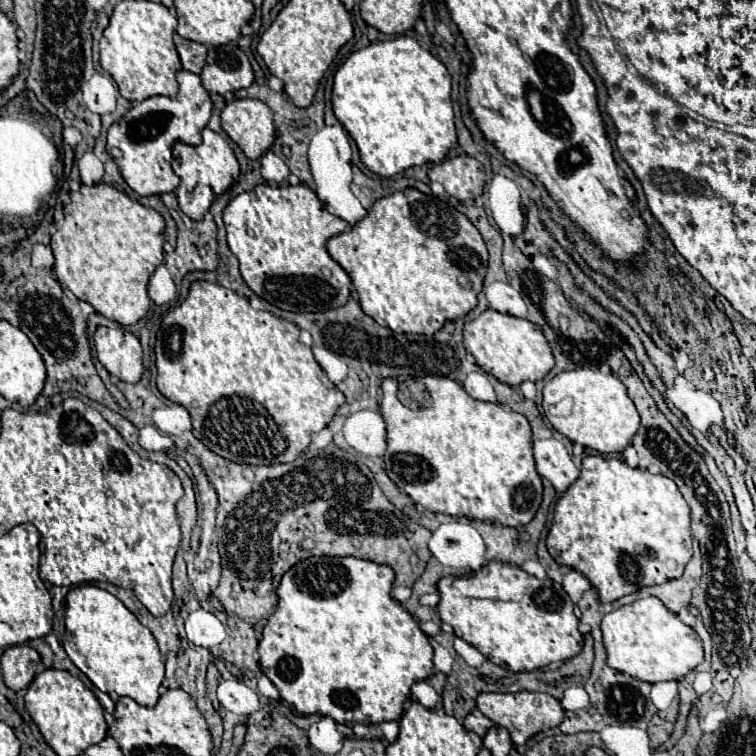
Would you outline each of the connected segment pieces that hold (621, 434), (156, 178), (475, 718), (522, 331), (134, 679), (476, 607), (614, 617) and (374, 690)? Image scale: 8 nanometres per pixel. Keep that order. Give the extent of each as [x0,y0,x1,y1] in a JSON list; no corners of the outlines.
[[544,363,640,454],[106,70,212,196],[464,710,494,738],[464,310,554,386],[64,584,164,706],[438,560,584,672],[602,596,704,684],[258,556,432,726]]

